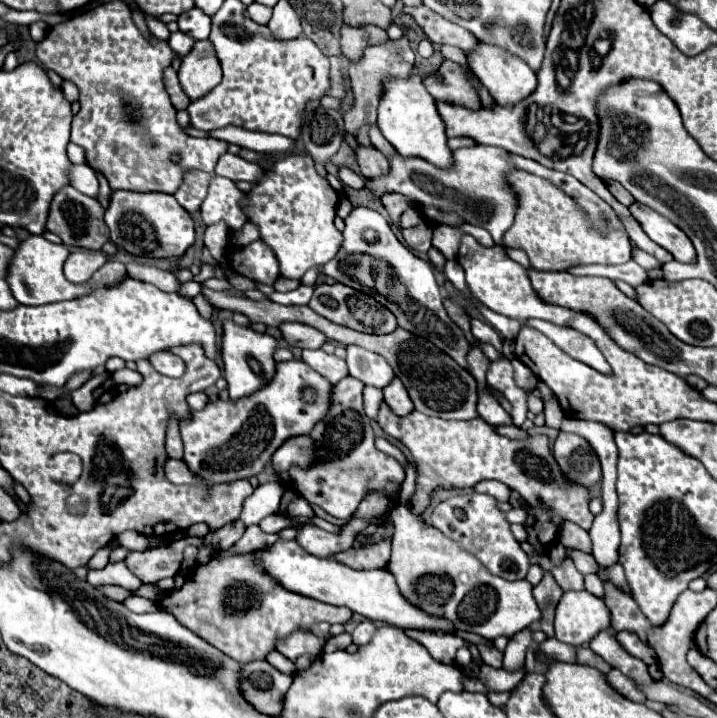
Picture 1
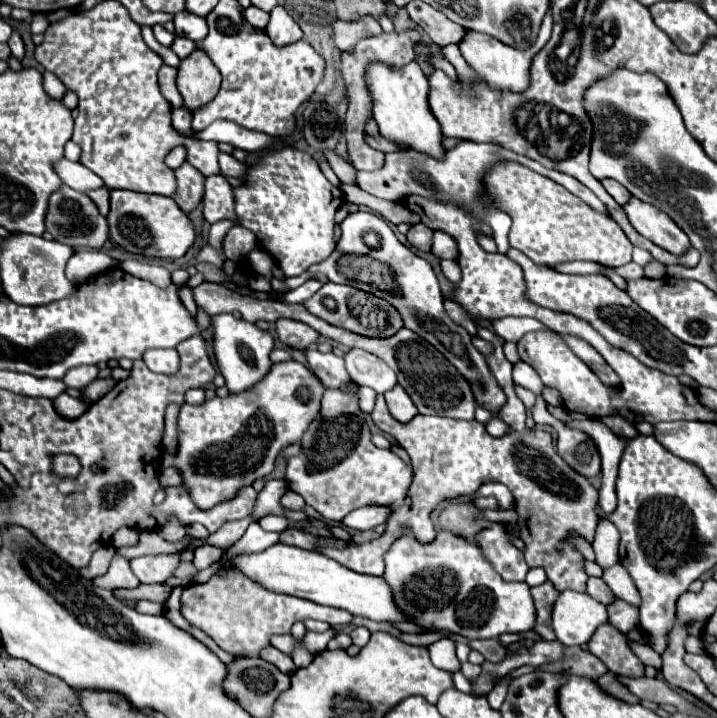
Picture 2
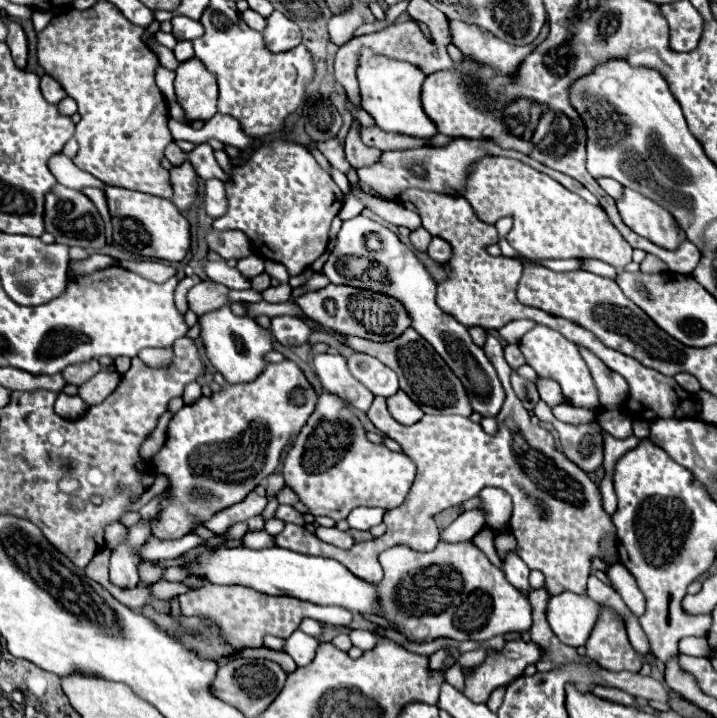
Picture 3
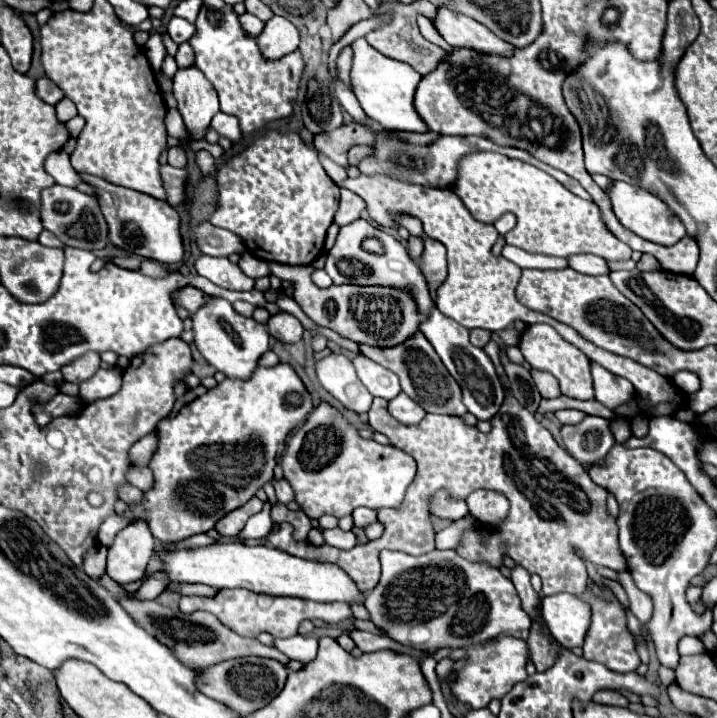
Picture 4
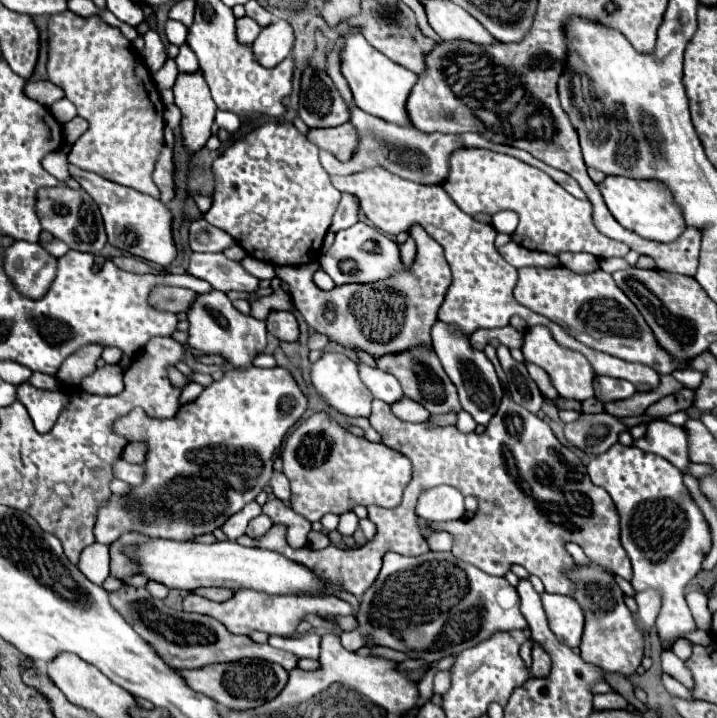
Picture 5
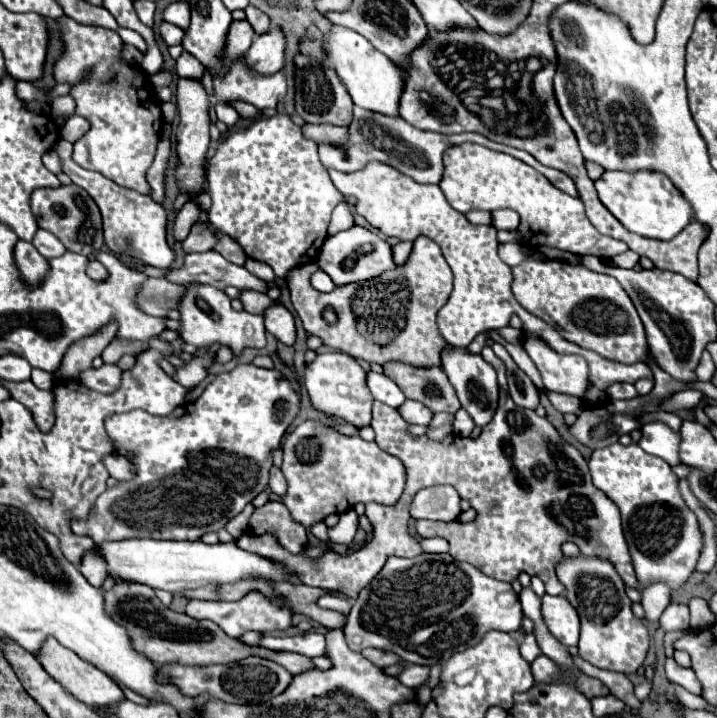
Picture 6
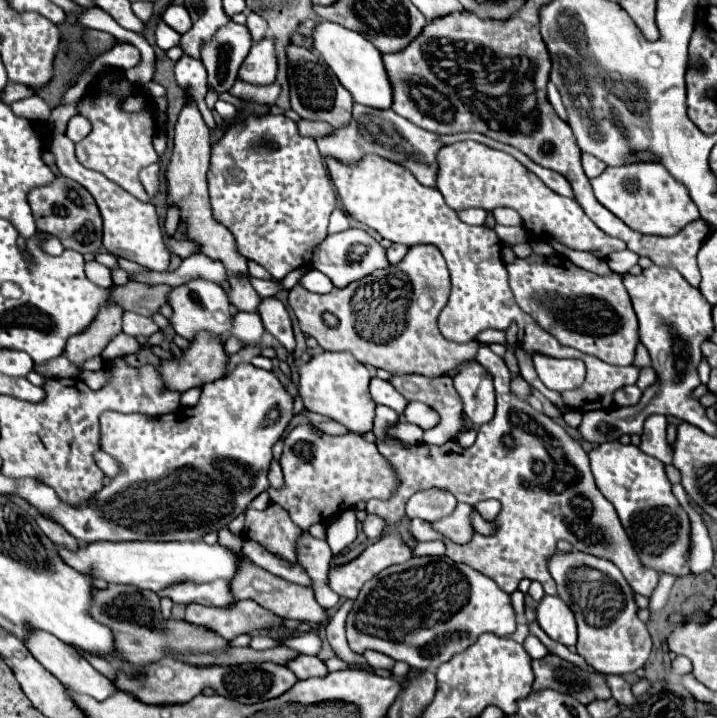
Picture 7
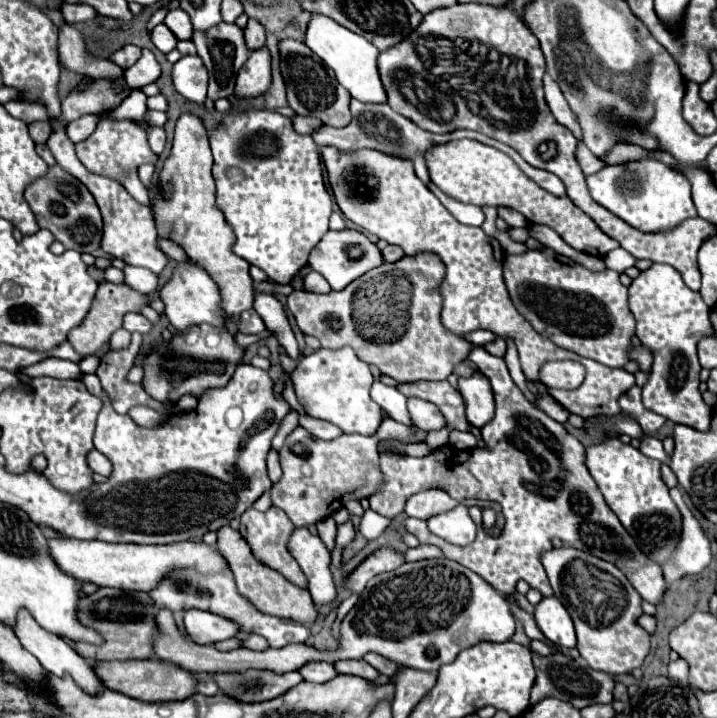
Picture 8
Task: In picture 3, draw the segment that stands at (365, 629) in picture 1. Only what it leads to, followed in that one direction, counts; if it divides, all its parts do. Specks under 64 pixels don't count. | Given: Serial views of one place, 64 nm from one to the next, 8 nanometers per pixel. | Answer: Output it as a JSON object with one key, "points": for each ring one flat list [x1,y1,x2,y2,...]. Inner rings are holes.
{"points":[[352,630,350,638,352,638,352,644,358,646,360,650,364,650,364,652,372,650,380,642,380,638,376,634,368,632,368,630]]}

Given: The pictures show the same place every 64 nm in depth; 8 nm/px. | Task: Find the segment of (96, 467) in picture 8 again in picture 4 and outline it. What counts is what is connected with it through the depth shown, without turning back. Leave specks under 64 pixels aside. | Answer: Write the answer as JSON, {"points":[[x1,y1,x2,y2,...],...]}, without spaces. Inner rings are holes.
{"points":[[130,466,126,480,140,490,148,490,152,486,152,472,148,470,148,466]]}

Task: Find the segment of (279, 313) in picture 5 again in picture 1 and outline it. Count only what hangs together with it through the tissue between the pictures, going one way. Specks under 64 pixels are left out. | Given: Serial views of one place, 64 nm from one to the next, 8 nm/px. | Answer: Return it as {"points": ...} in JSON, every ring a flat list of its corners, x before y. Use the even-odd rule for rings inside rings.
{"points":[[284,322,278,328,290,346,298,346,302,350,304,348,320,348,326,342,326,336,320,330,300,324,300,322]]}

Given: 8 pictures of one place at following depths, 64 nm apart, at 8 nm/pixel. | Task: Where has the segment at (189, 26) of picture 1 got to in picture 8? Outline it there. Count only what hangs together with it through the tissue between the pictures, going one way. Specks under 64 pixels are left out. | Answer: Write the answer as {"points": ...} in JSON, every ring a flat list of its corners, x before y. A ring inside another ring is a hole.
{"points":[[158,24,154,30,152,30,152,42,154,46,162,52,162,54,168,54,170,50,176,48,176,36,172,36,172,32,164,26,164,24]]}

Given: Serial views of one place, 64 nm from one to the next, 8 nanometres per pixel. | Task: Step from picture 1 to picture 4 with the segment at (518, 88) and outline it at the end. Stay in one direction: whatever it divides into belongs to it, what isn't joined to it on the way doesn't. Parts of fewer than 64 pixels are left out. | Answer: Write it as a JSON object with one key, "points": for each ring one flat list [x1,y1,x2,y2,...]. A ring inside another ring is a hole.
{"points":[[446,6,436,10,432,24,450,46,468,46,468,48,474,48,480,52,502,54,502,56,508,56,514,50,512,44,500,40,486,26,480,26,470,16,452,12]]}

